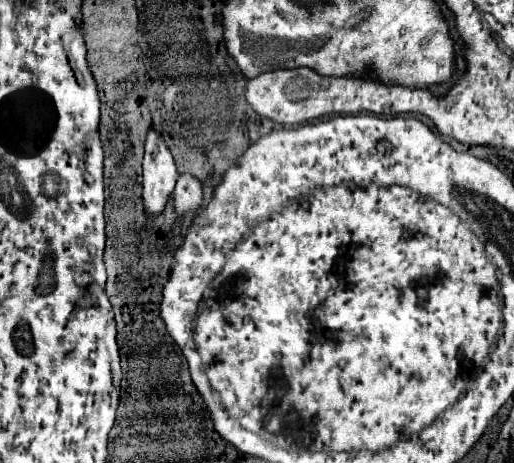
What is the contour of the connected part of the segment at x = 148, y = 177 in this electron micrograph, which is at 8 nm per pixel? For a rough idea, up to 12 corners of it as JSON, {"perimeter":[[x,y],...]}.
{"perimeter":[[157,130],[143,160],[145,214],[157,216],[177,182],[177,168]]}

